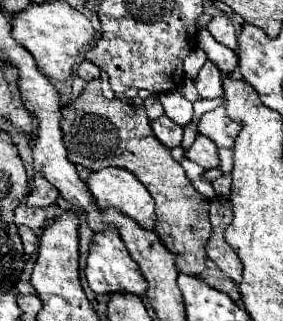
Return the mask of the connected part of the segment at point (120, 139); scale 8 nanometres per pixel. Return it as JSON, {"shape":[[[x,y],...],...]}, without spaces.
{"shape":[[[93,79],[87,83],[85,91],[63,109],[61,129],[67,157],[75,165],[85,165],[91,171],[123,167],[147,187],[157,203],[155,231],[159,239],[175,255],[175,265],[181,273],[199,277],[205,271],[205,245],[211,233],[209,201],[193,187],[183,167],[171,157],[171,149],[155,137],[145,115],[143,101],[139,97],[107,99],[101,93],[101,81]]]}

